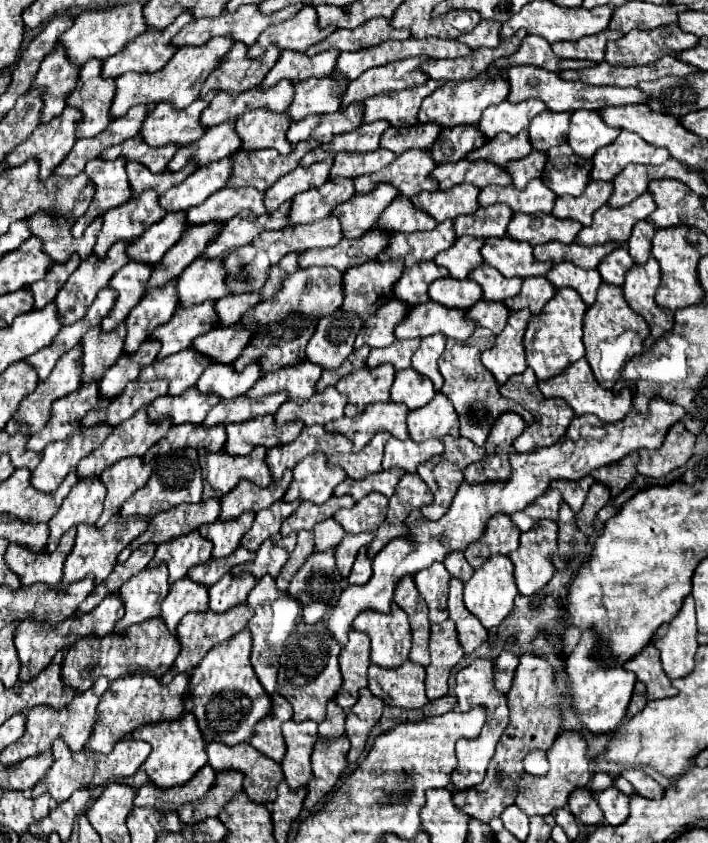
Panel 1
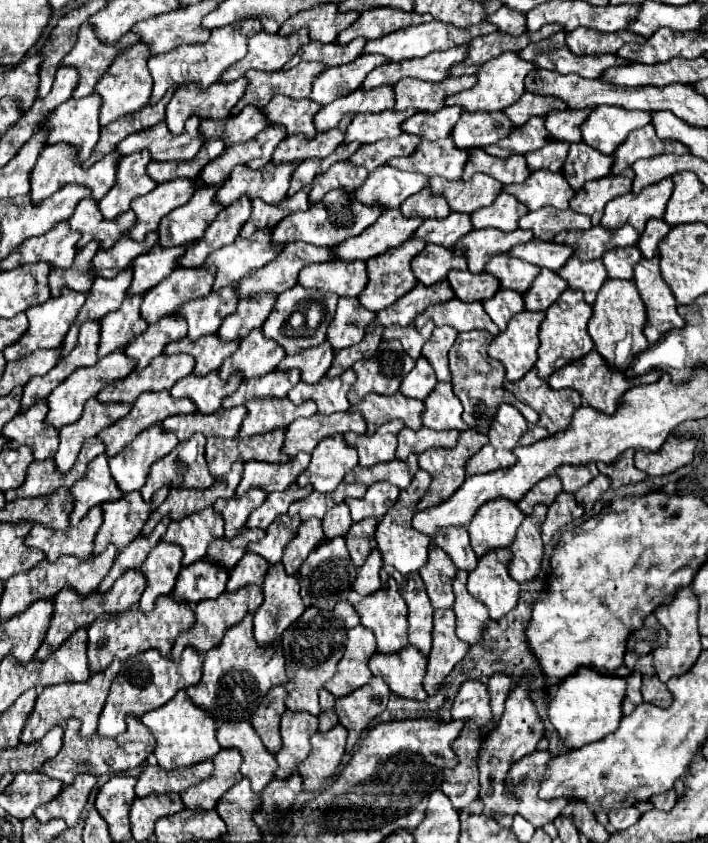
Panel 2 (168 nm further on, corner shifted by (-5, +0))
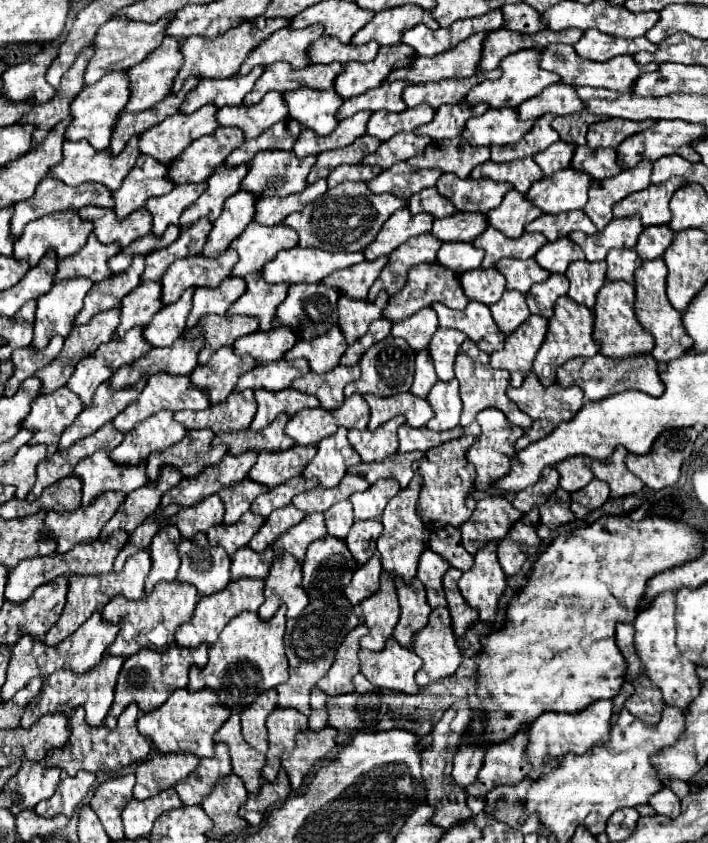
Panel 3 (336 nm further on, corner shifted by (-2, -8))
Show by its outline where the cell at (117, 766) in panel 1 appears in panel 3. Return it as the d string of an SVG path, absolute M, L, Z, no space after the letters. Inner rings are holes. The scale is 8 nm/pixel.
M131 703L119 717L119 723L115 729L109 729L105 725L99 727L91 727L85 723L85 711L83 707L77 707L69 719L71 723L71 737L69 741L61 747L61 749L51 749L43 761L43 765L49 767L61 767L67 771L67 775L75 775L77 771L97 771L103 765L105 773L115 773L123 767L129 767L131 763L143 761L147 759L149 751L151 751L151 739L143 737L137 731L137 715L139 715L139 707L137 703ZM99 763L99 765L97 765ZM95 767L95 769L91 769Z

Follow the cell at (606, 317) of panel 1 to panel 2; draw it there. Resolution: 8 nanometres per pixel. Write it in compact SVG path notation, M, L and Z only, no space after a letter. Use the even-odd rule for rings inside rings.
M608 279L598 291L594 313L588 321L588 335L592 337L596 351L604 357L604 361L612 369L626 371L628 365L634 361L634 357L646 349L648 341L642 333L644 325L646 325L646 309L642 299L638 297L636 285L632 281Z

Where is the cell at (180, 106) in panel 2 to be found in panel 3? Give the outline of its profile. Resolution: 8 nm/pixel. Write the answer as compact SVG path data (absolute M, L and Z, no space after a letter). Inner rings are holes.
M255 67L249 75L239 75L239 77L227 77L227 79L201 79L199 87L195 87L187 99L181 105L181 113L189 115L197 111L199 107L213 103L217 107L223 105L239 105L243 97L253 89L255 81L261 77L263 67Z

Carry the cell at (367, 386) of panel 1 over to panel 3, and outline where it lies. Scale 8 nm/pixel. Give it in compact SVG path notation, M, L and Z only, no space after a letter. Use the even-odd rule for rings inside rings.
M389 335L383 341L369 347L363 353L359 365L361 365L361 377L347 385L345 395L349 397L351 393L361 393L361 395L371 393L371 395L377 395L377 397L391 397L391 395L397 395L397 393L411 389L413 369L415 369L415 351L407 345L405 339Z

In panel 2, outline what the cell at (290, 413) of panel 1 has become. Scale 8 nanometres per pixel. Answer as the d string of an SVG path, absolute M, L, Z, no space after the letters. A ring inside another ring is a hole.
M322 377L322 381L318 381L318 385L306 385L300 381L288 393L288 399L294 405L300 405L304 401L314 401L320 415L350 411L350 403L346 399L346 393L342 393L342 379L340 377L334 377L334 379Z

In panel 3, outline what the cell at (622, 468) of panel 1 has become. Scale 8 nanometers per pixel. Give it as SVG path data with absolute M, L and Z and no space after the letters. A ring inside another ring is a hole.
M619 445L619 449L615 447L611 457L591 463L595 477L611 487L611 497L625 497L631 493L639 493L645 487L645 483L639 477L631 475L631 471L625 467L625 455L627 449Z

